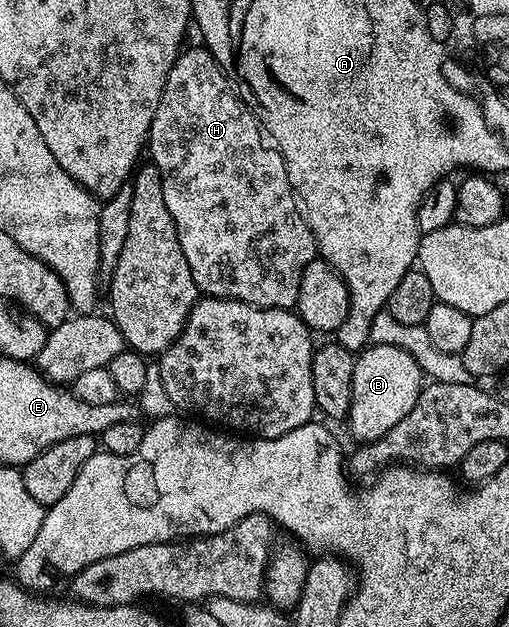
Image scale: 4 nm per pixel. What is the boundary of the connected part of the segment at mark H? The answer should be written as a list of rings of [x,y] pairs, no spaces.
[[[203,46],[190,47],[181,50],[166,77],[166,89],[162,93],[158,113],[154,113],[154,121],[150,125],[146,144],[147,154],[152,154],[151,166],[156,167],[162,177],[162,197],[166,197],[166,209],[170,209],[170,217],[174,217],[178,245],[182,245],[182,253],[186,253],[186,265],[190,265],[190,273],[194,277],[197,288],[205,296],[214,299],[237,299],[255,307],[295,308],[298,291],[302,285],[302,273],[306,265],[310,265],[310,261],[317,258],[318,248],[312,227],[302,214],[298,196],[292,189],[292,182],[288,176],[288,163],[281,157],[279,150],[266,138],[260,123],[252,113],[252,108],[241,100],[228,72]]]

